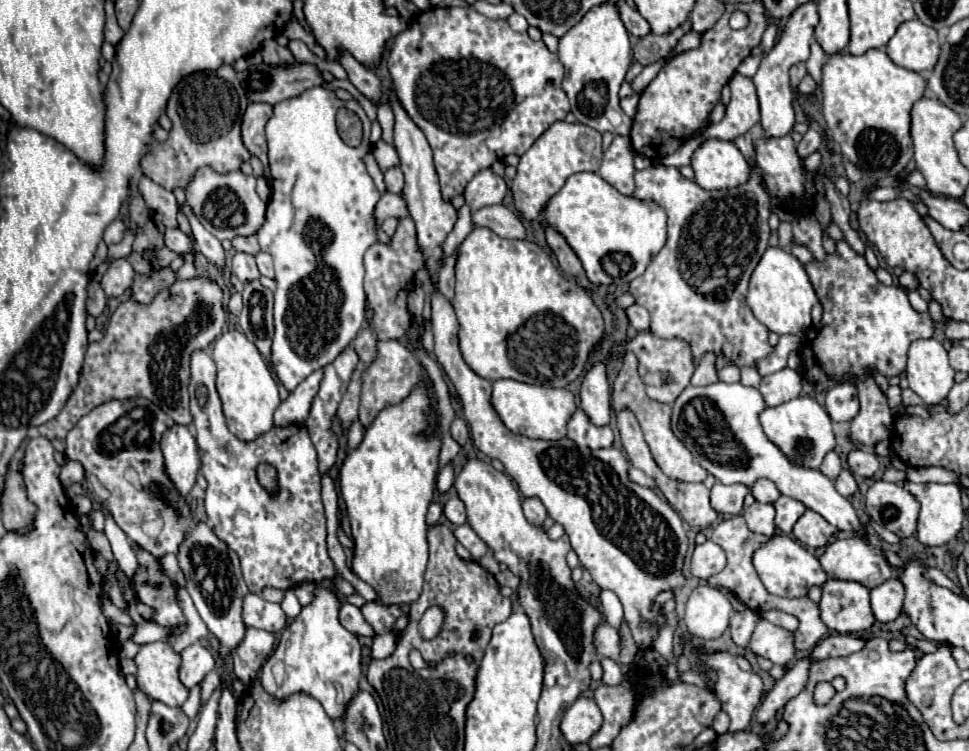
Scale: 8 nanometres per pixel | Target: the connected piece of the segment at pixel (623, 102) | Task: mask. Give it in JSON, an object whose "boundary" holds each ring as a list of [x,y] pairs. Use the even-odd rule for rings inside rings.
{"boundary":[[[635,94],[635,95],[632,95],[631,97],[627,97],[620,100],[620,106],[622,110],[630,118],[633,118],[633,116],[636,113],[636,110],[637,110],[636,107],[638,106],[639,99],[640,99],[640,94]]]}

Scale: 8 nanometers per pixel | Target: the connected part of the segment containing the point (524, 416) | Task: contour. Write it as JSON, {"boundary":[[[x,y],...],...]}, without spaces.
{"boundary":[[[496,380],[492,384],[492,406],[504,426],[516,434],[540,440],[560,440],[568,432],[568,420],[576,412],[576,396],[566,388],[532,386],[516,380]]]}

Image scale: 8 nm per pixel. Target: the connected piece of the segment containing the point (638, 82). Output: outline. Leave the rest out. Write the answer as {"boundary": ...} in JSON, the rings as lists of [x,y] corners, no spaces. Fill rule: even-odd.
{"boundary":[[[658,60],[658,62],[654,62],[654,64],[650,64],[650,66],[646,66],[644,70],[642,70],[642,74],[632,82],[632,88],[634,88],[634,92],[642,92],[654,78],[656,78],[656,74],[664,68],[664,64],[666,64],[666,60]]]}

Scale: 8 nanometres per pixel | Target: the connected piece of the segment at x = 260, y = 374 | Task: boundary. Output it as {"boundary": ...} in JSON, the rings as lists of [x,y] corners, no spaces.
{"boundary":[[[238,330],[222,332],[212,346],[212,358],[218,368],[216,388],[224,406],[226,424],[240,440],[254,440],[272,428],[272,414],[280,404],[278,386],[270,368],[262,360],[256,346]]]}

